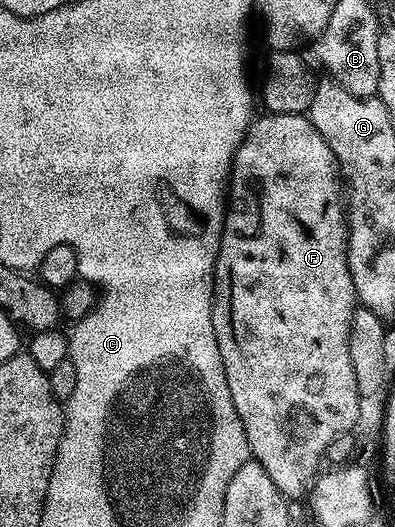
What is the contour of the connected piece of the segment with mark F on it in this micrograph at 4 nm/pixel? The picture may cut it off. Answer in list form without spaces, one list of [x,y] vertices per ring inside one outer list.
[[[266,112],[264,116],[258,116],[250,124],[245,138],[241,140],[241,145],[237,149],[237,154],[233,157],[233,168],[229,170],[225,222],[217,252],[217,266],[213,269],[213,326],[215,339],[219,343],[219,355],[223,359],[223,367],[227,375],[227,387],[231,387],[231,399],[243,423],[252,460],[265,468],[271,475],[271,481],[279,487],[279,491],[286,499],[294,499],[293,497],[301,496],[304,498],[312,490],[314,480],[322,468],[320,465],[323,465],[327,447],[331,447],[331,439],[356,430],[357,416],[361,413],[363,402],[357,396],[355,371],[351,371],[349,328],[358,299],[353,289],[347,259],[349,234],[347,213],[343,208],[343,185],[339,180],[337,160],[331,147],[327,147],[323,135],[315,131],[308,116],[300,113],[279,115],[271,112]]]

